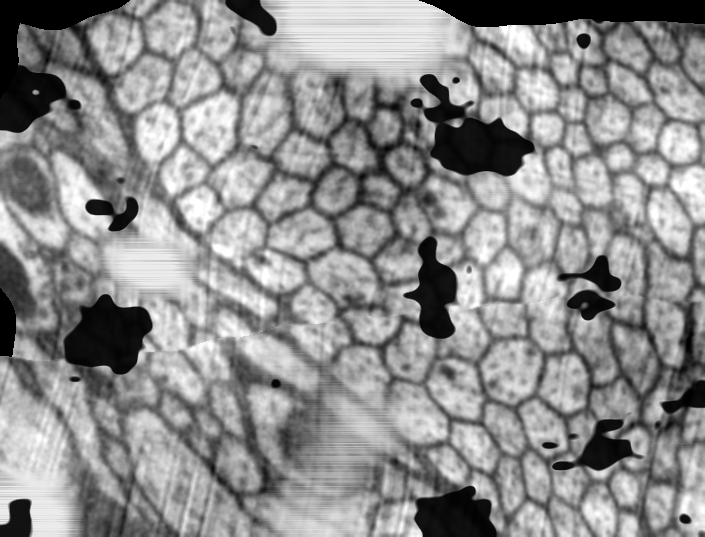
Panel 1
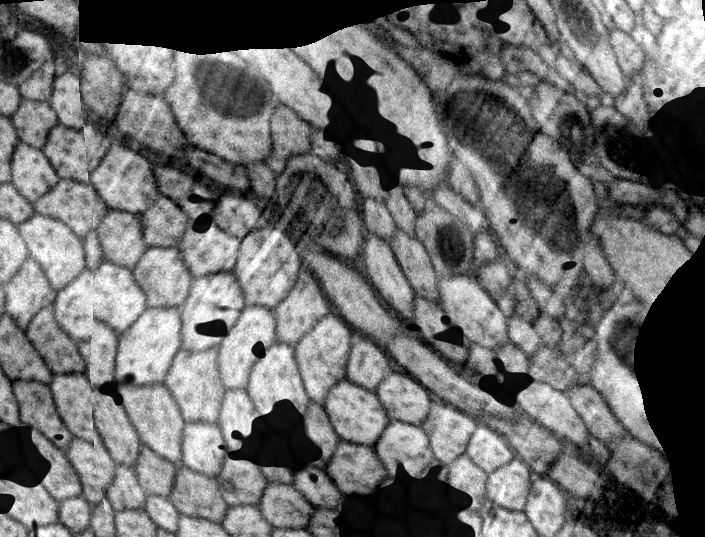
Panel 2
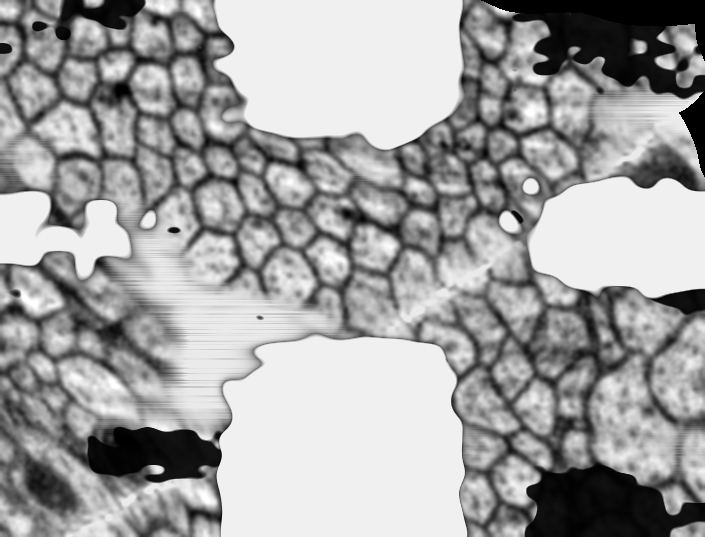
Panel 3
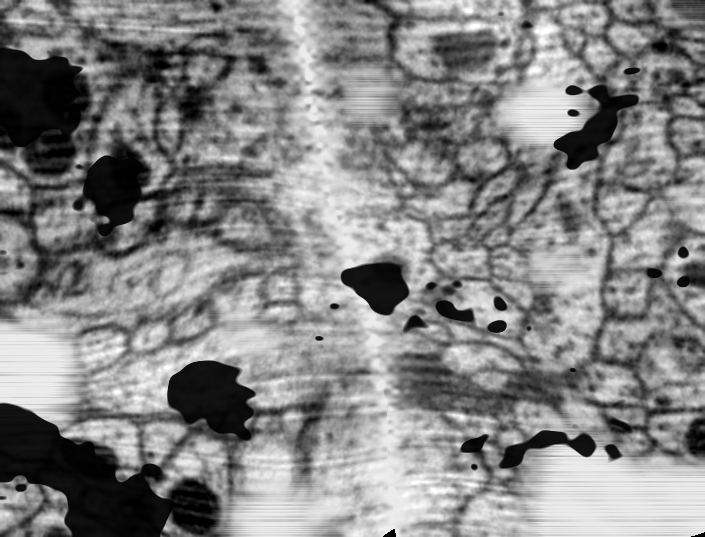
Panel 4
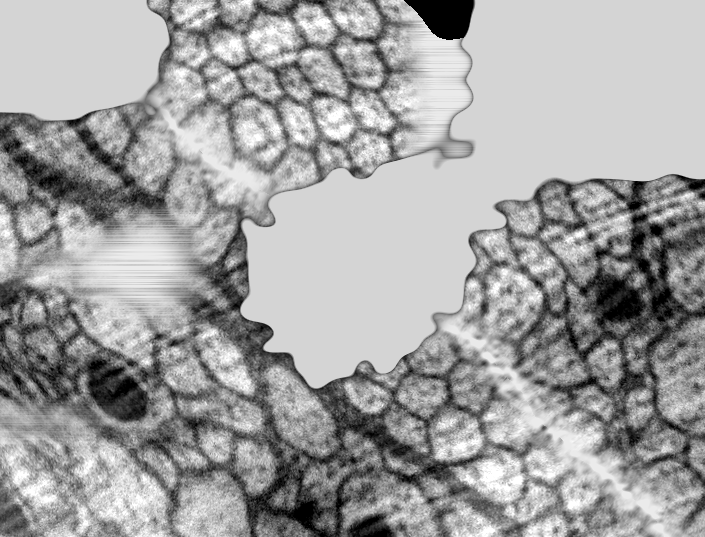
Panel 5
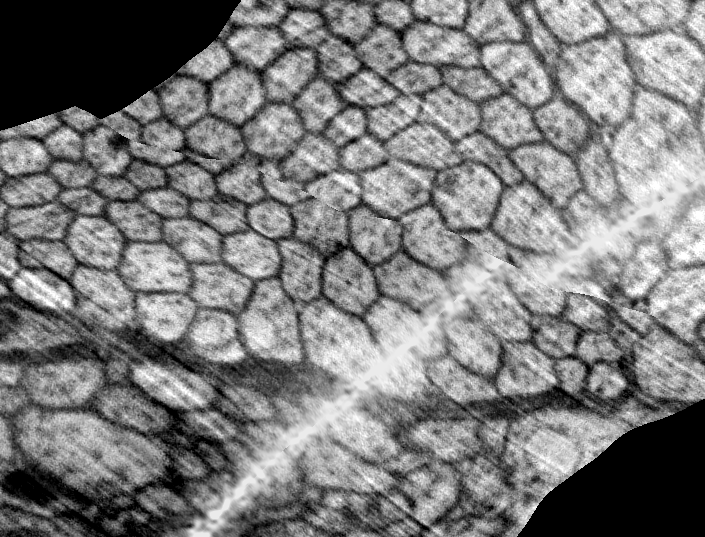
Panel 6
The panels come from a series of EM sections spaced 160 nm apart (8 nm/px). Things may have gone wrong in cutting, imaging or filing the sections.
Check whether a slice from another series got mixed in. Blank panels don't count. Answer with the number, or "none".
4

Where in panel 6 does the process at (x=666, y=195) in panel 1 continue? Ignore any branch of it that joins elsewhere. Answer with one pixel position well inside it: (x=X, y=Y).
(x=439, y=46)

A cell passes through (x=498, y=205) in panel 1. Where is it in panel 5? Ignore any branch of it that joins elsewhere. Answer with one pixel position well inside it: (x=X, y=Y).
(x=372, y=114)

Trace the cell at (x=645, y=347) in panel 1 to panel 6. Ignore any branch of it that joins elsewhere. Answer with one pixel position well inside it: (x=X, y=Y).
(x=504, y=120)

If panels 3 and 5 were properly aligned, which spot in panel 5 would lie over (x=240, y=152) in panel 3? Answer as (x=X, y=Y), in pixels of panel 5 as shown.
(x=299, y=83)

